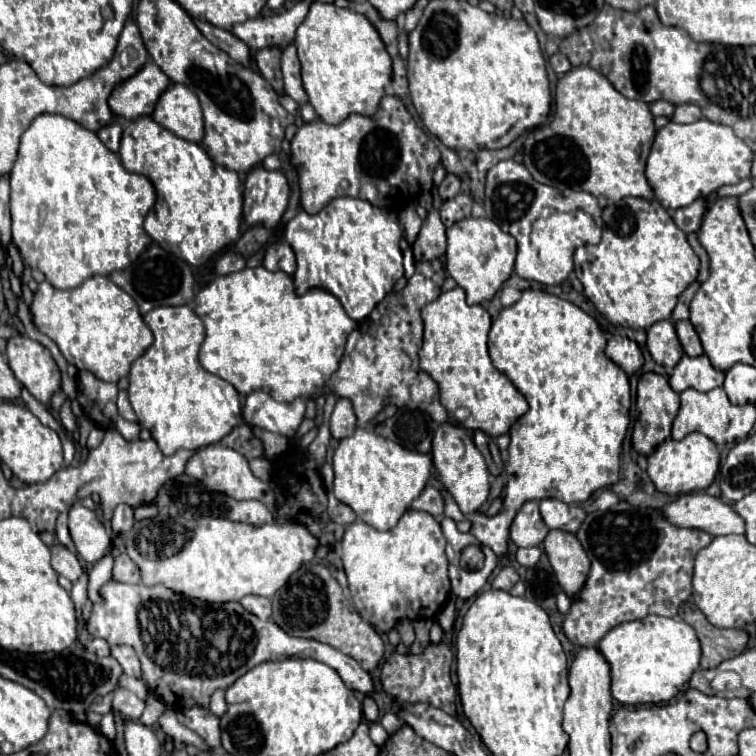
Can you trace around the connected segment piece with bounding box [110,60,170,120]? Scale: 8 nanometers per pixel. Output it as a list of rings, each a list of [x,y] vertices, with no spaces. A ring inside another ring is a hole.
[[[148,60],[144,68],[122,82],[110,96],[110,108],[114,116],[124,118],[138,118],[150,116],[158,102],[158,96],[170,86],[170,78],[152,62]]]

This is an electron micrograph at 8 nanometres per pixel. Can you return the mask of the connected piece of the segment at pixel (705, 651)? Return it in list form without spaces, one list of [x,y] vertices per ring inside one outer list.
[[[682,604],[678,614],[684,622],[688,622],[698,632],[698,640],[702,644],[700,666],[704,670],[716,668],[720,662],[744,652],[750,638],[746,630],[724,630],[712,626],[694,604]]]

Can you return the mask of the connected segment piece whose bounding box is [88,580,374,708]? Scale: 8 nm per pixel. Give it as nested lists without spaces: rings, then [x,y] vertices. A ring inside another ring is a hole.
[[[108,580],[100,588],[102,602],[92,606],[88,632],[94,638],[104,638],[110,646],[128,644],[136,650],[142,662],[142,680],[150,694],[160,696],[168,706],[176,702],[200,704],[208,708],[214,690],[228,688],[250,668],[284,658],[312,658],[328,664],[338,672],[350,690],[372,694],[374,682],[370,674],[354,658],[340,650],[306,638],[286,634],[272,620],[264,622],[242,608],[240,602],[206,604],[202,600],[184,598],[182,594],[158,584],[124,584]]]

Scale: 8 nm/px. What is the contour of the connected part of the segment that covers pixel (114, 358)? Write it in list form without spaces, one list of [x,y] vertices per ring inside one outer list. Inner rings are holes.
[[[92,276],[72,290],[58,290],[42,282],[34,294],[32,314],[34,326],[56,342],[68,364],[88,370],[106,382],[118,382],[128,376],[132,362],[154,342],[138,312],[138,304],[108,276]]]

